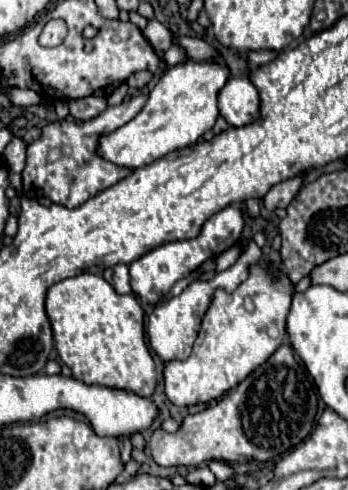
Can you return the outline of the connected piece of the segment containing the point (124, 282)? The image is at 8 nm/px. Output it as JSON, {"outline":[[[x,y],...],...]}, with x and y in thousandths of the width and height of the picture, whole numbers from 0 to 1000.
{"outline":[[[333,539],[322,547],[299,551],[299,571],[339,596],[339,600],[374,600],[374,563],[368,563],[368,543],[362,539]]]}

